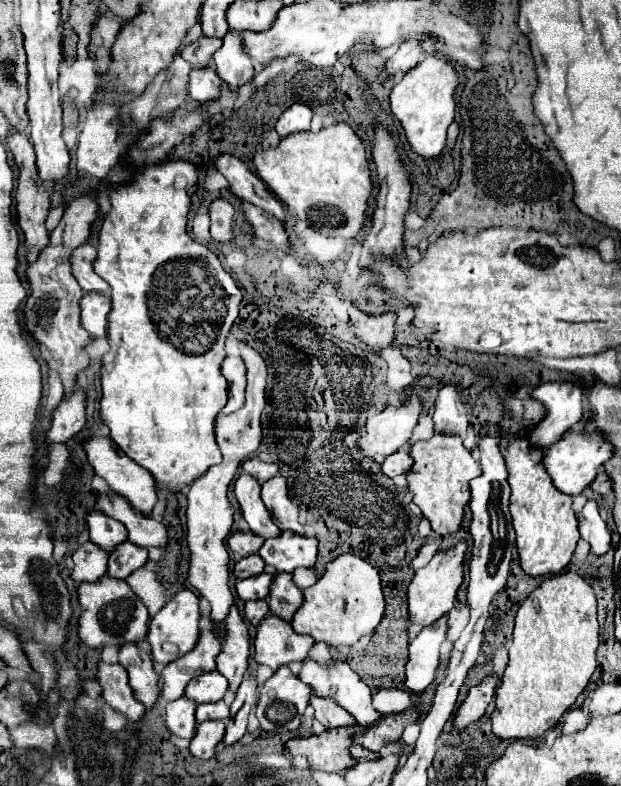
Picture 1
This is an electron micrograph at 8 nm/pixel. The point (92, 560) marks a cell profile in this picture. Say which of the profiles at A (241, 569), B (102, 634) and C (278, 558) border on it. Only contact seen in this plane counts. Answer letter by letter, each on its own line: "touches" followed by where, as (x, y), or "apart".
A: apart
B: touches (92, 581)
C: apart

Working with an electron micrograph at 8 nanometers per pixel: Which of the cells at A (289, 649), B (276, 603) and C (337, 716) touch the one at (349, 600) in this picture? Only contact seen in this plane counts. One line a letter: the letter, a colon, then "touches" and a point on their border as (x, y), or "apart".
A: touches (302, 633)
B: touches (299, 607)
C: apart

